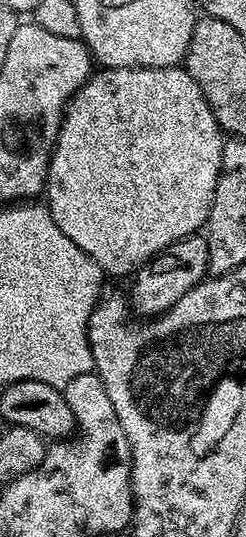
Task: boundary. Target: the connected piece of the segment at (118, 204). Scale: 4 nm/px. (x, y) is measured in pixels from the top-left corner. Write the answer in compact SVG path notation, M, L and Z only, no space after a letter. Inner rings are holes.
M183 67L171 69L106 69L94 72L88 81L84 81L80 89L70 97L64 106L61 119L61 129L57 132L57 139L53 142L53 153L49 156L49 175L45 183L44 192L49 193L47 208L55 219L59 231L79 247L106 274L114 273L117 277L136 274L157 253L163 253L170 245L179 239L192 237L197 229L206 224L209 219L209 208L213 202L213 192L221 174L221 156L223 143L226 138L218 125L203 91L199 91L199 83L191 79L191 75Z

